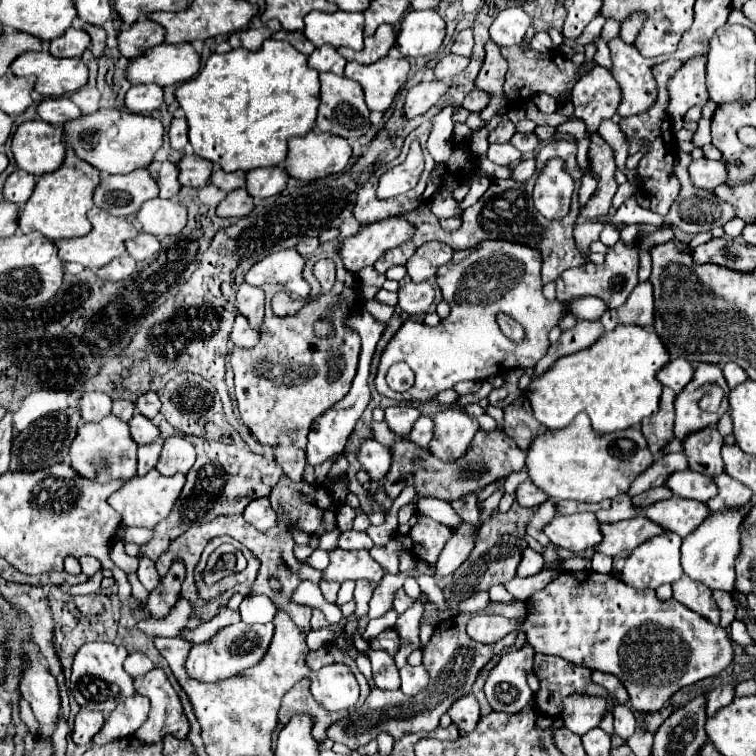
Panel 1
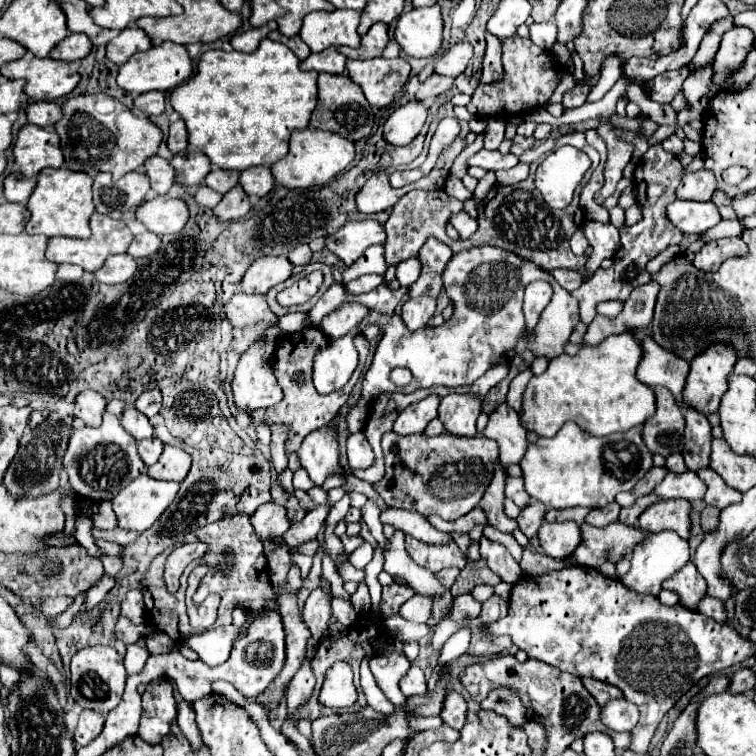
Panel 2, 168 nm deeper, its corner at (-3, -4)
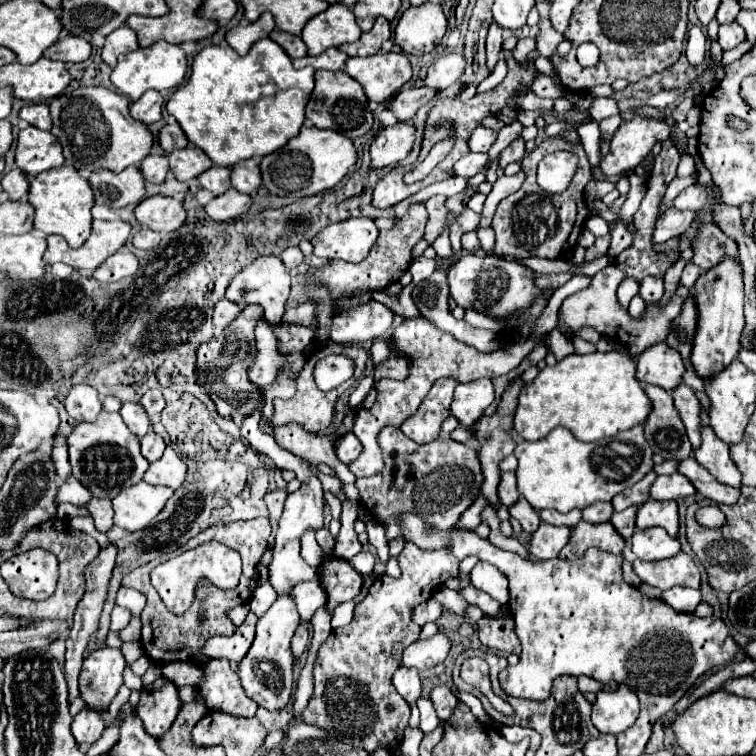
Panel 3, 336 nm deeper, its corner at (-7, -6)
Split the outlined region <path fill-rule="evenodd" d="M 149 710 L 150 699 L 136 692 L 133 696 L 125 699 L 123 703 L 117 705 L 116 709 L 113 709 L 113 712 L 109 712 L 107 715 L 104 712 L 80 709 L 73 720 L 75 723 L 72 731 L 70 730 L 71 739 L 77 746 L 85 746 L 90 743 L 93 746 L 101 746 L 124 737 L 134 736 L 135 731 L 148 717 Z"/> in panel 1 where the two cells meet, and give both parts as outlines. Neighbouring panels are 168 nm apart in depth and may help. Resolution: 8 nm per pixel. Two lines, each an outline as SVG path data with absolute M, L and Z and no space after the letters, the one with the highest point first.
M135 692L107 714L103 727L92 739L93 746L107 745L118 739L134 736L135 731L148 717L149 710L150 699Z
M80 709L73 720L75 723L72 731L70 730L71 739L77 746L89 745L95 734L103 727L106 716L104 712Z

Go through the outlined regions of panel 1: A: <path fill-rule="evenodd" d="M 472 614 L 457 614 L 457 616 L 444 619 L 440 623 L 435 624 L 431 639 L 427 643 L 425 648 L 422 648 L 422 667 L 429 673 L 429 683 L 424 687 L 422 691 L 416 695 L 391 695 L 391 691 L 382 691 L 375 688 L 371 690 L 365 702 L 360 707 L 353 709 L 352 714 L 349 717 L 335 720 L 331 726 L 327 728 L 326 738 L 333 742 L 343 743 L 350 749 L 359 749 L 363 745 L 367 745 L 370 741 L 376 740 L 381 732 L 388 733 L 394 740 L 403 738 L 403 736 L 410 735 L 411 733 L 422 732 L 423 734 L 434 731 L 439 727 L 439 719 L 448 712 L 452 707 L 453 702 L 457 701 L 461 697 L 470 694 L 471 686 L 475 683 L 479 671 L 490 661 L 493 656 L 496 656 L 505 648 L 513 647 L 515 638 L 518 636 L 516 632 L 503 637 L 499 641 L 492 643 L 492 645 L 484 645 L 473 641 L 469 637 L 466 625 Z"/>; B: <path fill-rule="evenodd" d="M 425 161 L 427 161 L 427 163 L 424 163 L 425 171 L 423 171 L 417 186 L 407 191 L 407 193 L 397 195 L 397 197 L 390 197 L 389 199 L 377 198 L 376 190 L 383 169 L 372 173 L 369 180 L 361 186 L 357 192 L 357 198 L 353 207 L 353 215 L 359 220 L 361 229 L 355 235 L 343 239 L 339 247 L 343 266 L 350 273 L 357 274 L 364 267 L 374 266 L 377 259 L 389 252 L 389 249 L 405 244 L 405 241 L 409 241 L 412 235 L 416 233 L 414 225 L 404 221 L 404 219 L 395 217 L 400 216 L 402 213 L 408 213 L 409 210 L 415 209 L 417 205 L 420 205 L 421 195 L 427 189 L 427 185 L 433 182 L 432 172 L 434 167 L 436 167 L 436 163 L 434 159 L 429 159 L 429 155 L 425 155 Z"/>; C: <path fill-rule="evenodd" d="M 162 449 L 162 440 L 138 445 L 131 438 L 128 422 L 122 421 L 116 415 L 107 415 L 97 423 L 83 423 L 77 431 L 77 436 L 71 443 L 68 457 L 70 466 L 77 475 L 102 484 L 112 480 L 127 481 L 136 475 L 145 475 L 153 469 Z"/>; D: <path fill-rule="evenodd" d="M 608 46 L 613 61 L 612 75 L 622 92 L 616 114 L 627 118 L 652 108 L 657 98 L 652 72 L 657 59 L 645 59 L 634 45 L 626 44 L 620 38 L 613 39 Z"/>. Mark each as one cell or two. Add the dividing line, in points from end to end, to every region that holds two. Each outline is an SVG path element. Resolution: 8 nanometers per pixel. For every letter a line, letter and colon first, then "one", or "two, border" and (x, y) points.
A: one
B: two, border (394, 217), (374, 220), (361, 226)
C: two, border (138, 445), (135, 451), (137, 474)
D: one

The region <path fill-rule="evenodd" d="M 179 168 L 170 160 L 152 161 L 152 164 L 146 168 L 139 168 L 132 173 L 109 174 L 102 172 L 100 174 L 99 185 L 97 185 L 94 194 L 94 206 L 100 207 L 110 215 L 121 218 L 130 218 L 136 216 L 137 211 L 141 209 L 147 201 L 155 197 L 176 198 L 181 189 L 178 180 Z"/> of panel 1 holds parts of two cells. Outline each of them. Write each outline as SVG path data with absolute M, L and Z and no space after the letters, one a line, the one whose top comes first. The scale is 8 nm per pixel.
M170 160L152 161L152 164L146 167L155 183L158 185L159 196L161 198L176 198L181 189L179 184L179 168Z
M139 168L132 173L100 174L99 185L94 194L94 206L110 215L121 218L136 216L147 201L159 196L157 183L147 168Z

